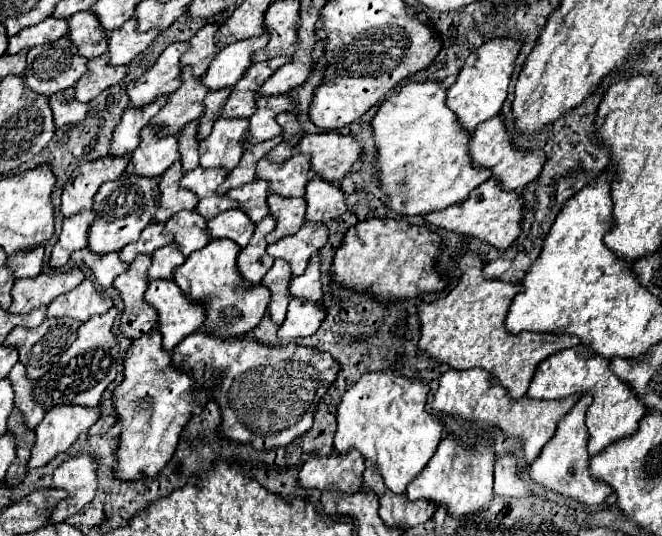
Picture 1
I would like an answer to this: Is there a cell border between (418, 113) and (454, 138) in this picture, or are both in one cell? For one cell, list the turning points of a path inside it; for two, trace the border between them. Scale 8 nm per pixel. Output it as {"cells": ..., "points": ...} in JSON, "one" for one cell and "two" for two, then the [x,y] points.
{"cells":"one","points":[[441,114]]}

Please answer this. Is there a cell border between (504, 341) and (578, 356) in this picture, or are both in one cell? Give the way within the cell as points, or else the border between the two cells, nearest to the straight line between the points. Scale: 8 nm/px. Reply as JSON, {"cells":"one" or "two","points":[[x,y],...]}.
{"cells":"two","points":[[527,396],[536,369],[544,359],[560,352],[562,349],[572,348],[581,344]]}

